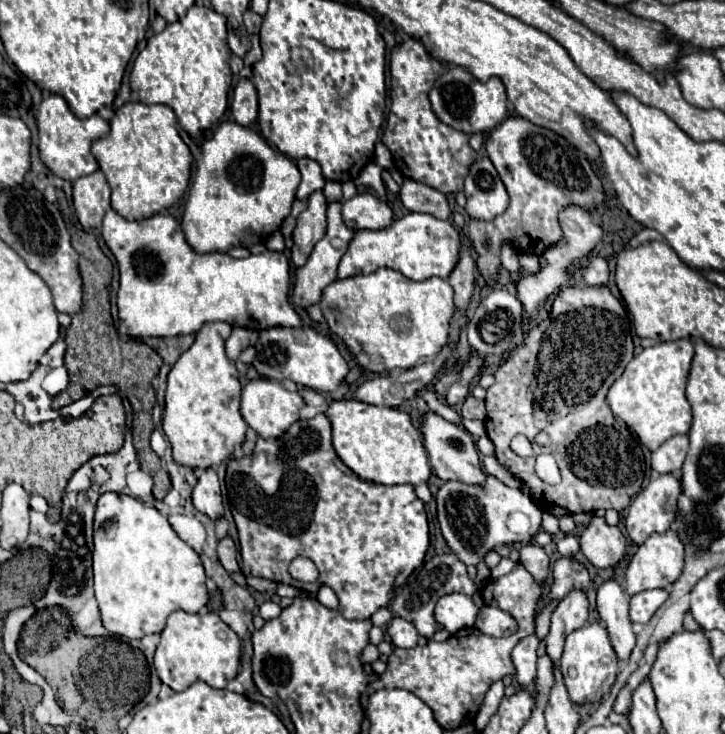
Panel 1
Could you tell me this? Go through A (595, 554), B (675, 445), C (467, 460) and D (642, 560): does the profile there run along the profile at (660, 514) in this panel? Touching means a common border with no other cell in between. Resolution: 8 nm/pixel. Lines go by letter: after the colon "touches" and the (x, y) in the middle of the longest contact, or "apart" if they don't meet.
A: touches (625, 534)
B: touches (663, 474)
C: apart
D: touches (652, 534)

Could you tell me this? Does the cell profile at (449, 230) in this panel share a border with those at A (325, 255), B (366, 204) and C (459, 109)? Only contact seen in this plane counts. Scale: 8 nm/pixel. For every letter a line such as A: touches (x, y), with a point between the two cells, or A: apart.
A: touches (343, 254)
B: touches (375, 229)
C: apart

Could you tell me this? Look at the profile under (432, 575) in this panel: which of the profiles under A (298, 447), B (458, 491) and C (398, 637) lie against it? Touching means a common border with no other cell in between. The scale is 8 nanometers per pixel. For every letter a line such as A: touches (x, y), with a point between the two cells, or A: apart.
A: touches (392, 600)
B: touches (459, 559)
C: touches (409, 622)

